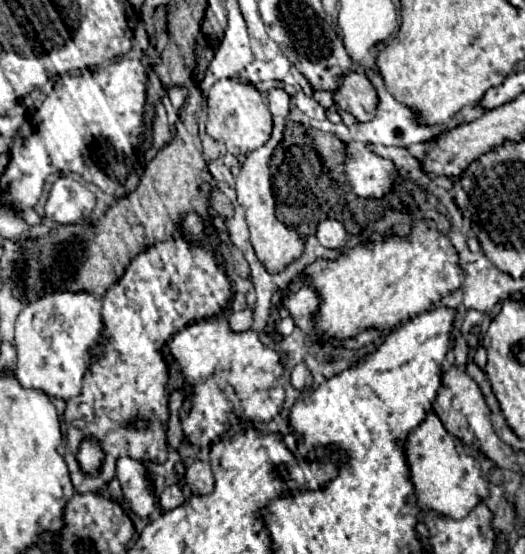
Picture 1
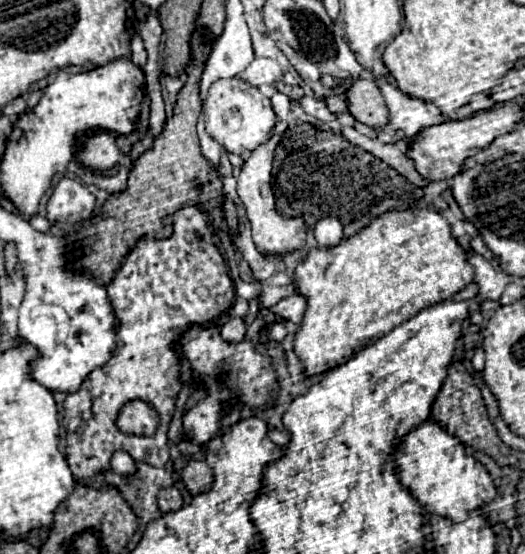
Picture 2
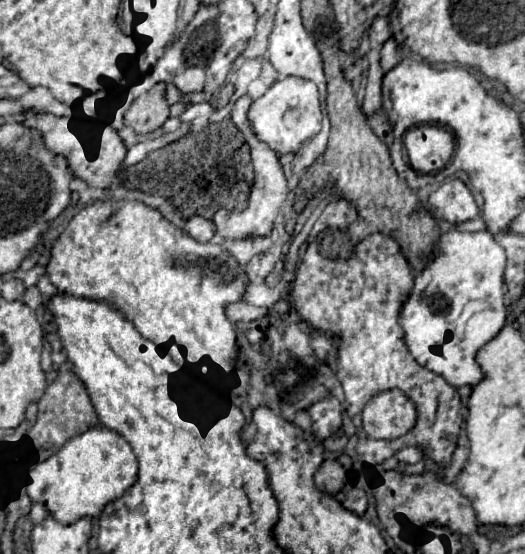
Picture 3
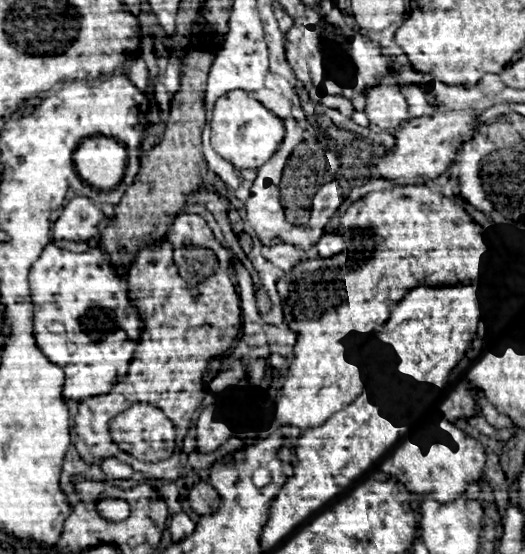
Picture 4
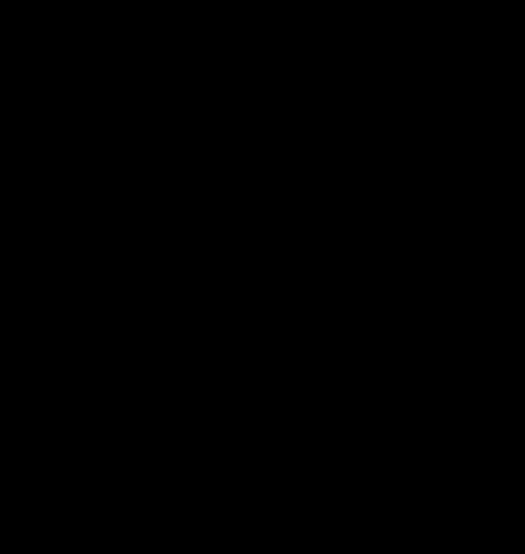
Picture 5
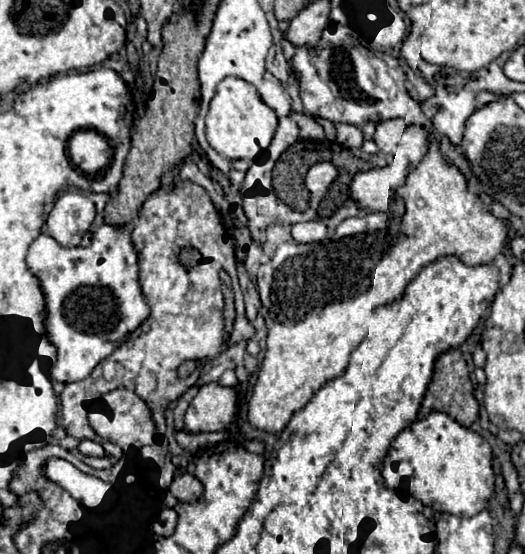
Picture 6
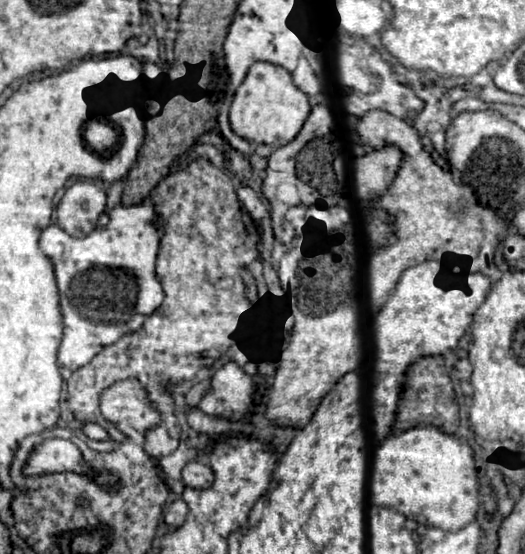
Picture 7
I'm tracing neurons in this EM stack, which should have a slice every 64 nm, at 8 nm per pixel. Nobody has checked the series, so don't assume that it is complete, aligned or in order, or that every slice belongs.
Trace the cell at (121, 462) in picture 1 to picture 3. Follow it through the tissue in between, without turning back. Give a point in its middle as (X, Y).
(412, 455)

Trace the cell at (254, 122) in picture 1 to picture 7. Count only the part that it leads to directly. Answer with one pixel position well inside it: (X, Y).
(268, 110)

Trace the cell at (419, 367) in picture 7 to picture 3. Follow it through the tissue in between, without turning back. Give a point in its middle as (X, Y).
(65, 411)

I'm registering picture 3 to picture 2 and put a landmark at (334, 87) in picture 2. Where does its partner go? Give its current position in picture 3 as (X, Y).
(190, 87)

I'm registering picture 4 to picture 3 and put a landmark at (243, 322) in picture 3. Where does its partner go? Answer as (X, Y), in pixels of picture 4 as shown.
(293, 344)

